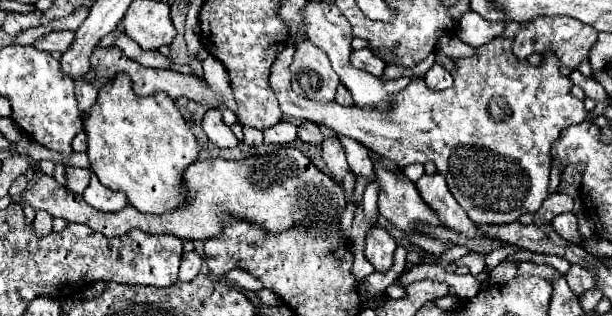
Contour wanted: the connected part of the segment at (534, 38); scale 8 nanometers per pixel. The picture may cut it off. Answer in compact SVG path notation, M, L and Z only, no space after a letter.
M540 16L534 18L532 22L522 24L522 30L516 34L514 38L514 54L518 58L528 58L530 54L540 54L544 50L556 50L562 66L570 66L572 70L576 70L576 66L588 58L588 52L592 48L592 44L596 42L596 30L592 26L586 26L574 18L568 16L558 16L558 18L550 18L550 16Z

